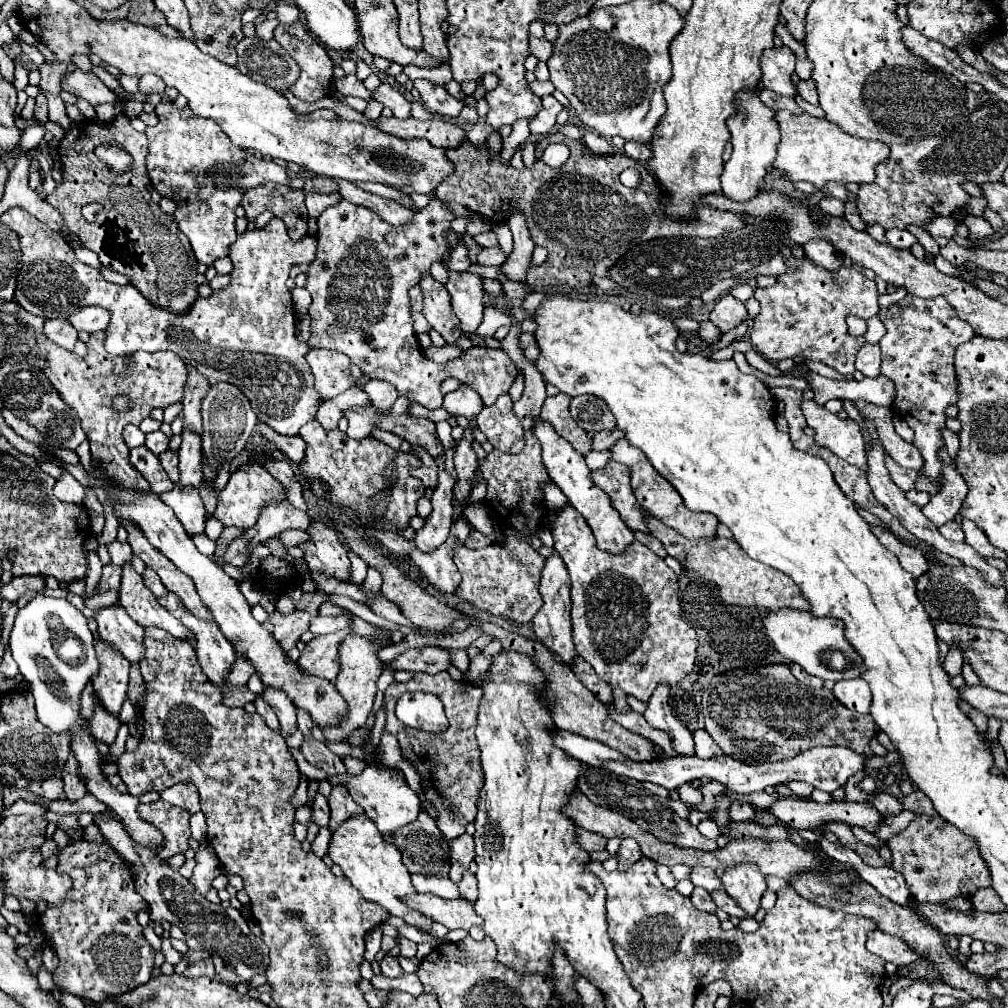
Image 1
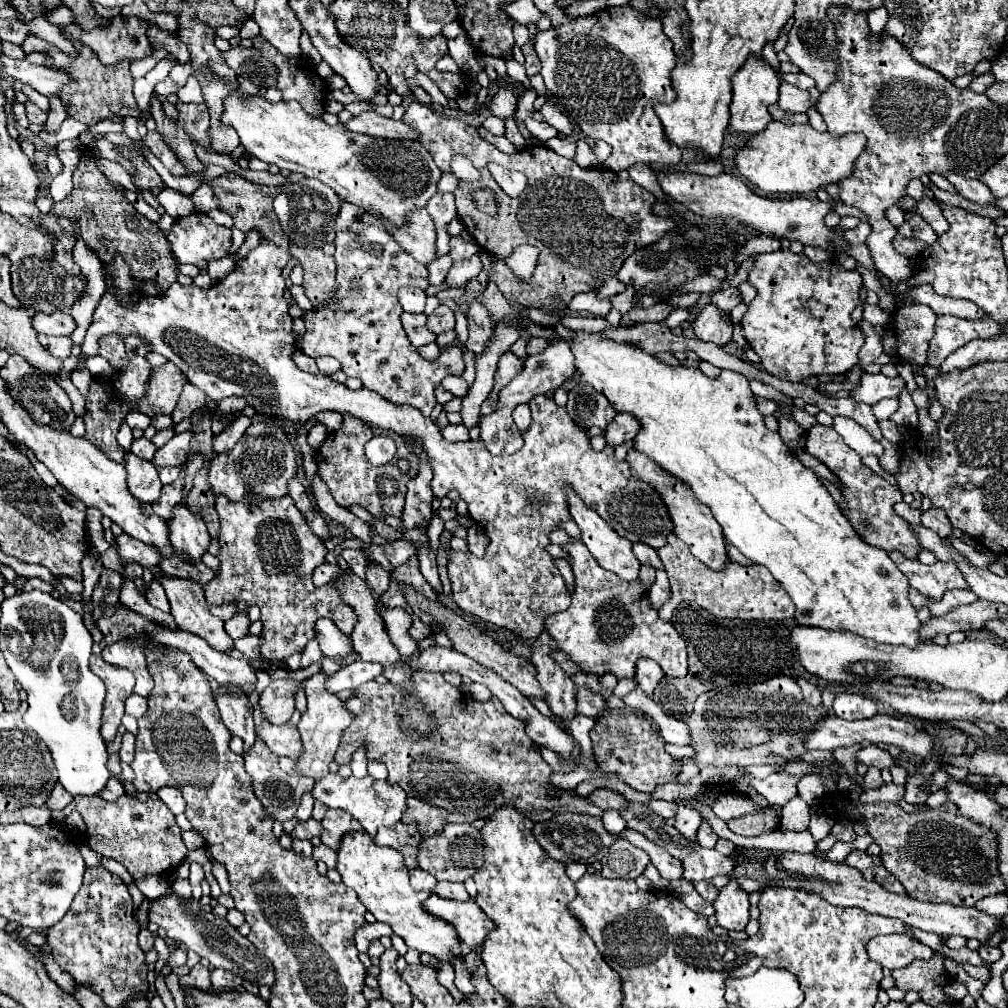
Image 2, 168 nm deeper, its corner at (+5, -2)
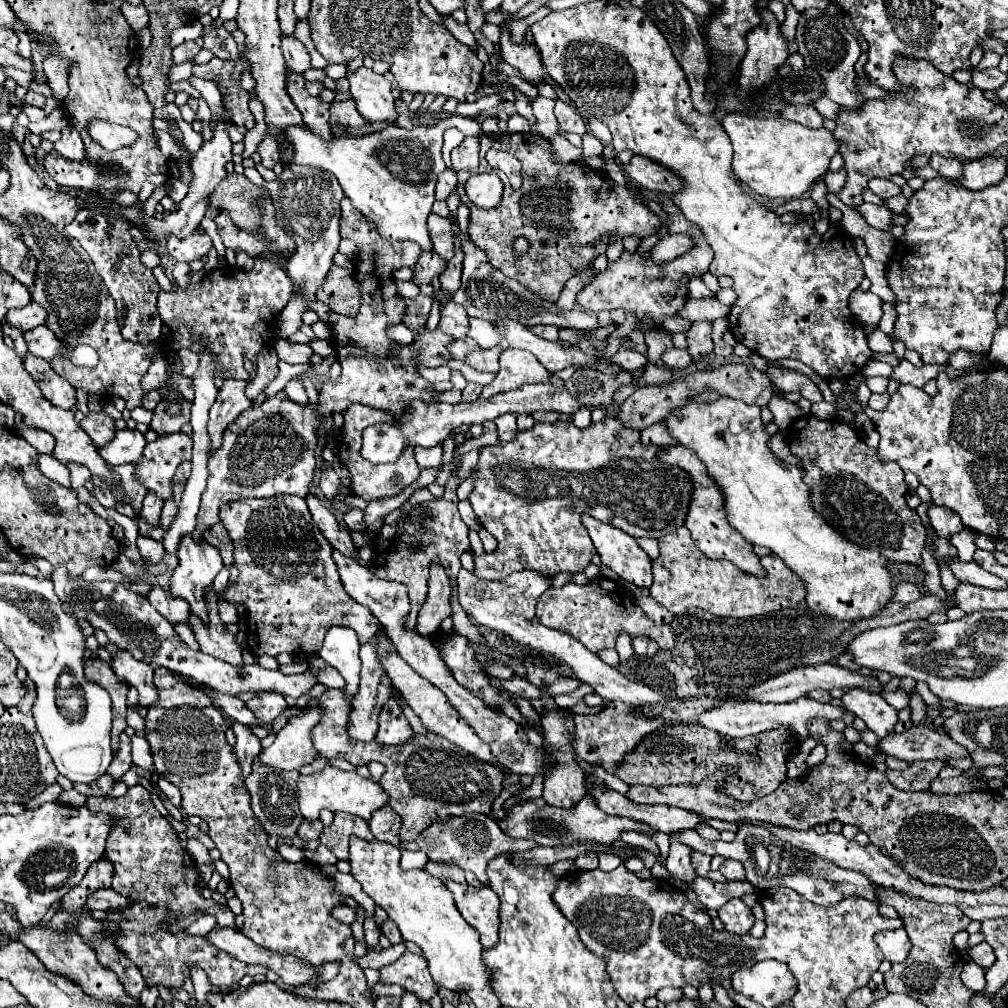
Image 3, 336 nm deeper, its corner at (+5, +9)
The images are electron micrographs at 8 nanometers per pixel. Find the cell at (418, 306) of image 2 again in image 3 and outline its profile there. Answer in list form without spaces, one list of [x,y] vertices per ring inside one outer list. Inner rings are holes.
[[[395,281],[395,285],[397,285],[397,293],[401,293],[403,299],[419,295],[419,287],[415,283],[411,283],[411,281]]]

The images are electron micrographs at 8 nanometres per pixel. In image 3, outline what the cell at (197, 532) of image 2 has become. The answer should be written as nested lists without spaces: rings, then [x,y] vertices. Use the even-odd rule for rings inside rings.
[[[185,535],[181,539],[181,545],[179,545],[179,567],[175,569],[173,577],[171,577],[171,593],[173,597],[179,597],[179,599],[185,599],[189,605],[191,605],[191,611],[193,615],[197,615],[203,623],[207,623],[207,601],[205,601],[205,591],[211,589],[213,585],[213,579],[215,575],[223,569],[223,559],[217,551],[217,547],[211,547],[207,541],[203,543],[197,543],[191,539],[191,535]]]

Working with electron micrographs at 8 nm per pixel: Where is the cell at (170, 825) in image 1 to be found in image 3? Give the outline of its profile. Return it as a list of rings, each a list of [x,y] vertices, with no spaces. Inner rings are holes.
[[[105,773],[101,775],[99,779],[95,779],[93,783],[75,783],[73,785],[81,795],[101,795],[101,797],[89,797],[87,799],[87,807],[89,809],[97,809],[97,811],[103,811],[103,813],[111,813],[113,817],[119,817],[119,825],[111,831],[111,835],[107,837],[107,859],[113,863],[113,883],[111,883],[111,889],[115,889],[117,893],[125,895],[131,899],[129,907],[123,907],[123,909],[115,909],[113,913],[119,913],[119,915],[125,915],[121,921],[111,921],[111,919],[103,919],[101,923],[105,925],[103,927],[103,935],[107,937],[115,937],[115,945],[117,949],[121,951],[121,955],[125,955],[129,961],[133,961],[133,965],[137,965],[137,969],[143,973],[145,977],[145,983],[147,987],[153,987],[153,985],[163,985],[167,989],[171,987],[183,987],[183,981],[189,977],[189,971],[193,965],[199,965],[211,985],[213,985],[213,991],[217,993],[229,993],[245,975],[247,975],[247,965],[233,959],[229,953],[213,947],[209,943],[207,937],[195,937],[195,935],[189,935],[185,933],[185,929],[179,929],[177,933],[171,933],[171,925],[175,925],[177,921],[193,915],[193,913],[203,913],[203,915],[215,915],[217,919],[217,927],[233,927],[237,929],[235,925],[235,915],[231,913],[231,909],[227,905],[221,905],[213,899],[205,899],[199,891],[199,871],[191,859],[191,855],[179,845],[179,837],[175,833],[175,829],[171,827],[171,823],[153,807],[151,799],[149,799],[149,791],[141,785],[137,787],[131,787],[123,797],[117,797],[117,799],[105,799],[103,795],[107,795],[111,789],[113,789],[113,779]]]

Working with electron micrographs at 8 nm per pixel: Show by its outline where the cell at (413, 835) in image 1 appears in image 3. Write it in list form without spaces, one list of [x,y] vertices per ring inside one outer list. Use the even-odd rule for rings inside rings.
[[[389,805],[381,807],[381,811],[375,811],[373,817],[369,819],[369,829],[375,835],[375,839],[391,845],[401,843],[399,827],[401,827],[401,817]]]

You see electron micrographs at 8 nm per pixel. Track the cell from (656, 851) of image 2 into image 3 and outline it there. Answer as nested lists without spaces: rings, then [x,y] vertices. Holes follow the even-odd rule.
[[[585,795],[581,799],[581,803],[573,809],[573,811],[563,811],[557,807],[547,807],[547,803],[539,797],[539,799],[527,799],[527,801],[519,801],[515,803],[511,809],[507,809],[507,815],[503,819],[499,819],[499,827],[505,835],[513,837],[513,839],[533,839],[539,845],[569,845],[573,841],[597,841],[603,845],[609,845],[613,841],[619,839],[621,831],[631,829],[637,833],[657,833],[653,831],[649,825],[645,823],[637,823],[633,819],[625,819],[625,817],[613,817],[613,815],[605,815],[593,801],[591,795]]]

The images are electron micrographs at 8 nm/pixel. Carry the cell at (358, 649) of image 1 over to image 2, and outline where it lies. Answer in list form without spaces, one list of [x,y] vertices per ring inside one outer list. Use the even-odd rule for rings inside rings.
[[[317,672],[311,676],[305,684],[305,694],[307,694],[307,712],[303,714],[299,726],[299,734],[303,740],[303,756],[297,760],[297,774],[309,776],[309,778],[323,778],[329,772],[329,762],[335,758],[335,752],[341,742],[341,734],[351,726],[353,714],[345,710],[345,700],[337,698],[335,694],[329,694],[325,690],[325,682],[329,676],[325,672]]]

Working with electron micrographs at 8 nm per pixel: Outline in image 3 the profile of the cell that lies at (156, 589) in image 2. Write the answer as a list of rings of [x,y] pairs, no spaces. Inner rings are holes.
[[[153,587],[153,591],[147,597],[151,601],[151,605],[165,617],[169,619],[169,623],[187,623],[189,619],[189,603],[175,599],[169,591],[163,591],[161,587]]]

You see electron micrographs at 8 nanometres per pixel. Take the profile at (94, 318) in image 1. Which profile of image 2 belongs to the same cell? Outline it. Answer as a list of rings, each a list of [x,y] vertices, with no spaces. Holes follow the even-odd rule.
[[[57,312],[57,314],[35,314],[33,316],[33,326],[37,332],[47,334],[47,336],[71,336],[77,328],[77,322],[73,320],[71,314]]]

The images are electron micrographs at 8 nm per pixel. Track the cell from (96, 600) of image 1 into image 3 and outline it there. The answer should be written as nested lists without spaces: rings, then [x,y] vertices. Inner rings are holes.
[[[139,535],[139,539],[137,539],[137,547],[139,547],[141,557],[143,557],[143,559],[147,559],[147,567],[157,565],[157,563],[165,557],[165,549],[163,549],[161,541],[147,539],[147,537]]]

